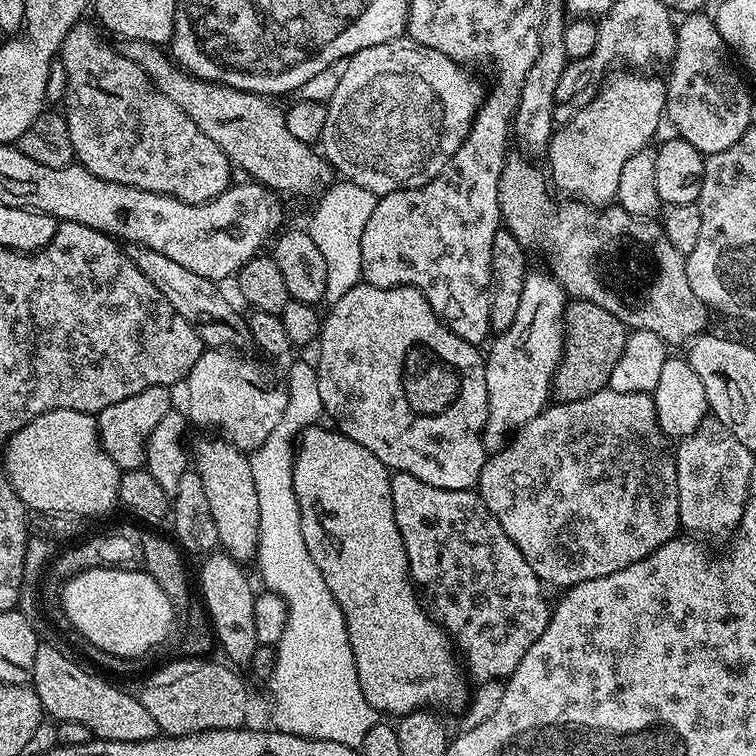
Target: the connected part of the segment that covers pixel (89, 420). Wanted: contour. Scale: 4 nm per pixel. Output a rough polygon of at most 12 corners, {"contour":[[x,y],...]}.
{"contour":[[50,410],[9,438],[24,507],[91,518],[122,470],[95,415]]}

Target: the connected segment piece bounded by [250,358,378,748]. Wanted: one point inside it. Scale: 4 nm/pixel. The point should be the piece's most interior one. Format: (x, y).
(315, 691)

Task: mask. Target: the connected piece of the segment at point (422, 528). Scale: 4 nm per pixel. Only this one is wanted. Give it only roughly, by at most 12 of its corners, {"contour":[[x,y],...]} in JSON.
{"contour":[[392,472],[409,577],[467,675],[504,680],[552,619],[475,491]]}

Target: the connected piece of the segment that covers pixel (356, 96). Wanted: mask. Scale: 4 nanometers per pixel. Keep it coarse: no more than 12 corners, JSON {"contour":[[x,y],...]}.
{"contour":[[407,38],[358,50],[319,139],[377,198],[430,183],[486,95]]}

